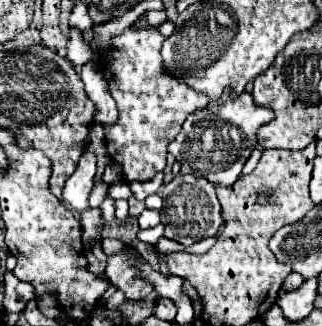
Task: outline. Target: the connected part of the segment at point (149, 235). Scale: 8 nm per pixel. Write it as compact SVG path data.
M157 224L155 228L149 228L149 230L139 230L137 232L137 238L145 244L155 244L159 238L163 236L163 224Z

